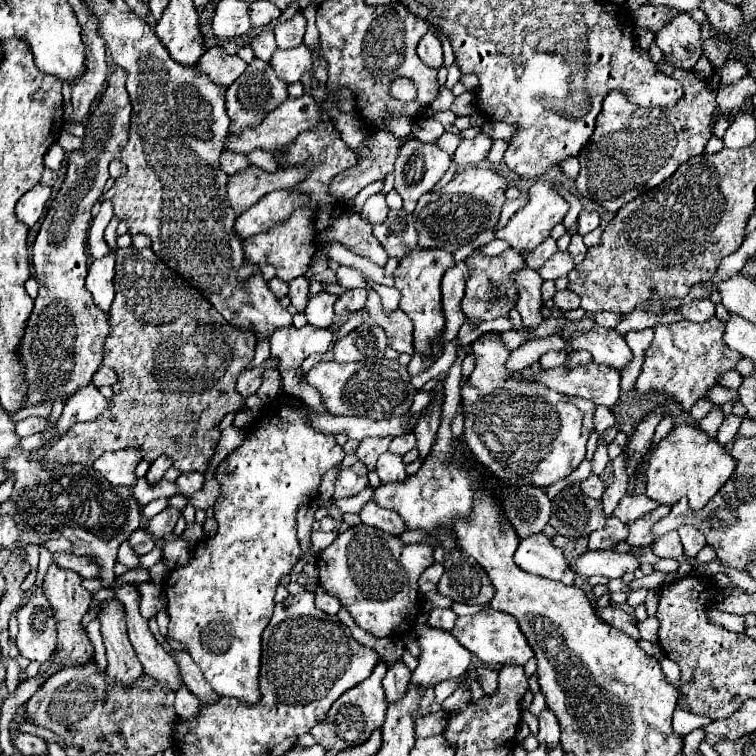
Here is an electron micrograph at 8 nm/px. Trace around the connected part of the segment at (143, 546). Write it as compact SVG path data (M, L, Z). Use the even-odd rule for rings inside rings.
M141 527L130 535L129 544L139 556L149 553L156 547L148 530Z

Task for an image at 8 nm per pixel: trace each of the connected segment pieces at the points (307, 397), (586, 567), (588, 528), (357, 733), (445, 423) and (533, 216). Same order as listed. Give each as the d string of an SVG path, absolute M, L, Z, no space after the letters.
M304 325L300 329L296 327L284 327L284 329L276 329L270 337L270 347L272 347L272 359L278 359L278 373L282 377L283 391L286 395L292 395L292 397L298 397L302 399L306 405L310 405L312 409L316 411L326 411L324 405L322 405L322 399L320 399L320 393L310 387L304 379L304 373L302 373L302 362L312 353L326 353L332 345L332 339L334 339L334 333L330 329L322 329L322 327L314 327L314 325Z
M612 549L612 551L586 551L582 557L578 557L568 565L576 575L582 575L582 577L602 575L612 579L638 569L640 561L630 553L618 553L616 549Z
M576 483L560 491L552 501L550 525L558 529L560 535L578 539L602 529L606 525L606 517L602 513L602 503L584 497Z
M378 663L372 669L372 675L368 679L364 679L360 685L352 687L348 693L344 693L328 711L326 719L320 721L318 725L314 725L310 729L310 735L314 737L314 741L318 745L322 745L328 753L338 753L342 749L348 747L356 747L360 743L364 743L372 731L380 729L380 725L384 723L384 715L386 715L386 695L382 689L382 679L386 675L386 665Z
M458 345L458 355L454 365L448 371L448 377L444 381L444 403L442 403L442 421L440 421L440 429L438 429L438 439L434 443L432 455L424 461L424 465L420 467L420 471L414 477L408 477L402 483L386 483L380 485L374 495L372 501L384 509L392 509L396 511L408 525L408 529L422 529L422 531L432 531L438 525L446 525L452 527L454 517L462 517L468 519L472 513L472 505L474 505L474 483L478 483L476 475L478 471L474 467L460 467L460 465L446 465L446 459L450 459L454 455L454 437L450 431L450 421L454 419L454 413L460 411L460 381L462 381L462 361L466 357L466 347Z
M536 181L532 187L530 187L530 201L526 203L526 207L522 207L520 211L516 211L512 215L512 219L508 221L506 227L498 229L496 231L496 239L504 239L508 241L508 245L518 251L518 253L524 253L524 251L532 251L536 249L552 231L554 225L562 223L566 211L568 211L568 203L550 187L548 181Z

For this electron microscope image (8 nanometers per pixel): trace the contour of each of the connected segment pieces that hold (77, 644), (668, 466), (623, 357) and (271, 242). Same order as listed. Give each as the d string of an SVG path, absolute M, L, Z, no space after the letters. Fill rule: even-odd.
M56 563L50 565L46 579L44 579L44 593L46 599L54 611L54 619L56 619L56 633L58 633L58 643L56 643L56 651L52 653L52 657L40 665L38 677L52 677L54 673L58 673L64 667L72 667L72 665L86 665L90 661L94 661L94 647L88 639L88 633L82 625L82 617L86 615L90 603L92 603L92 595L82 587L82 579L80 575L76 575L74 571L68 569L60 569Z
M676 425L662 441L654 445L650 453L650 463L646 469L646 495L662 505L674 505L682 497L688 497L692 509L702 509L730 479L734 467L736 459L700 427Z
M594 325L586 333L576 333L566 339L570 349L588 349L594 357L594 363L604 363L614 369L624 369L632 359L632 351L626 345L624 337L614 329L604 329Z
M324 121L320 129L310 129L300 133L296 141L292 143L292 149L288 149L288 157L284 161L278 161L278 169L282 167L294 167L294 165L304 165L312 161L312 171L296 185L296 191L302 195L310 197L310 203L302 207L300 211L294 211L284 223L274 225L272 229L252 235L244 239L244 255L246 263L262 265L268 263L276 269L278 279L296 279L308 271L308 265L316 253L322 253L320 247L328 243L340 243L346 249L352 249L356 255L366 257L374 261L376 265L384 267L388 261L386 251L382 245L376 241L372 232L372 224L362 221L359 213L352 213L348 205L336 201L328 193L328 185L336 173L342 173L344 169L356 165L356 153L340 139L338 129L334 127L334 121ZM320 239L332 239L332 241L320 241ZM320 245L320 247L312 247Z

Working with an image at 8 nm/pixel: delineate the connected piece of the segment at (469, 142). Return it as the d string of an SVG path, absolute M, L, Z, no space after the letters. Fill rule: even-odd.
M478 133L474 139L462 139L458 149L456 149L456 155L454 155L454 161L458 163L458 167L466 167L466 165L474 165L474 163L480 163L486 159L488 151L492 149L494 145L494 139L490 139L488 133Z

